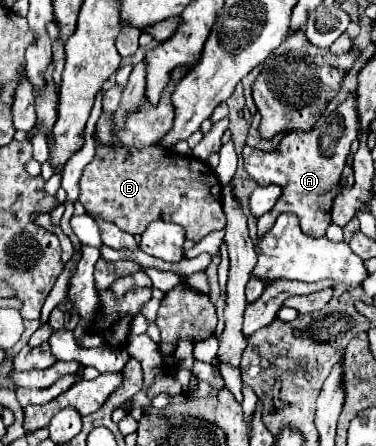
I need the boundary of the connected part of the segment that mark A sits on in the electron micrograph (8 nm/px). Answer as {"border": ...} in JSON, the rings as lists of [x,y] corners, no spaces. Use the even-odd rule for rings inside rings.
{"border":[[[348,94],[346,100],[326,118],[326,122],[318,130],[310,132],[288,132],[276,150],[262,152],[258,148],[246,146],[242,150],[244,168],[260,186],[278,184],[282,186],[282,196],[276,206],[258,218],[258,234],[268,232],[280,212],[294,212],[300,218],[300,226],[310,236],[324,236],[330,224],[332,200],[340,192],[340,174],[346,166],[346,156],[350,152],[350,144],[358,138],[358,96]]]}

